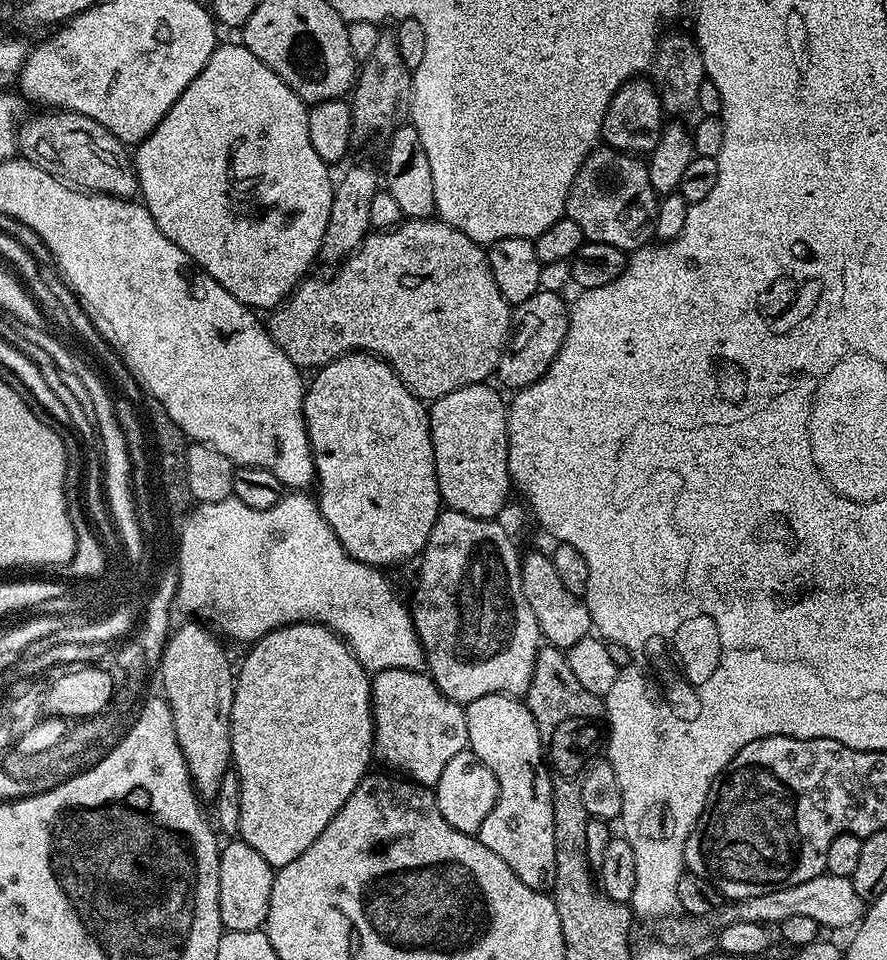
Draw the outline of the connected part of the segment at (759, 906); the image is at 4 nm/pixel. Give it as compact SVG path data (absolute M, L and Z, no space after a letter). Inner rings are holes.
M823 875L810 878L810 882L798 882L785 888L771 888L757 896L745 900L728 902L723 905L723 923L729 924L758 924L761 926L779 926L786 918L814 918L821 928L851 929L864 918L866 902L858 898L858 890L854 890L851 879L846 876Z

